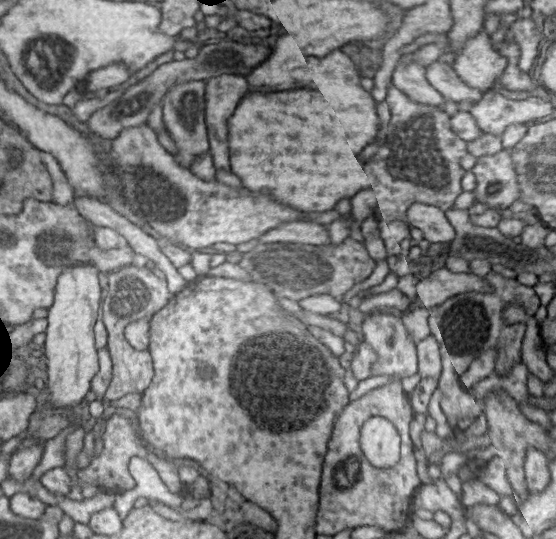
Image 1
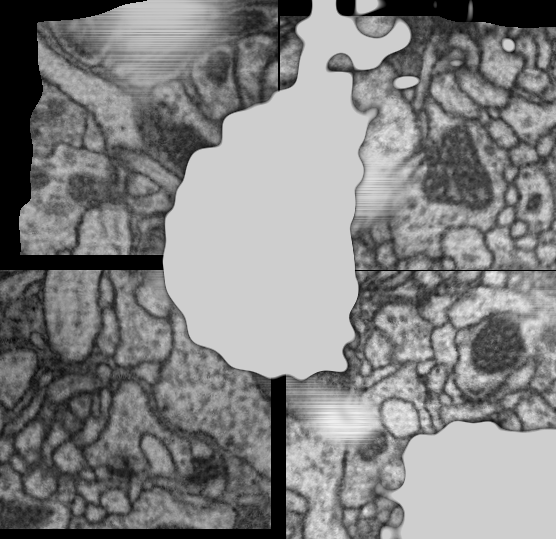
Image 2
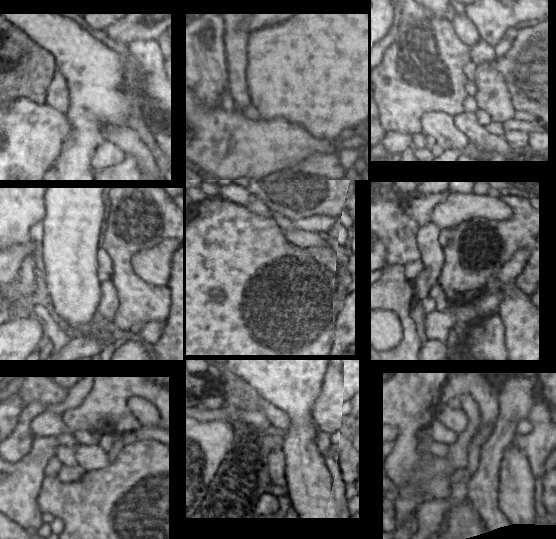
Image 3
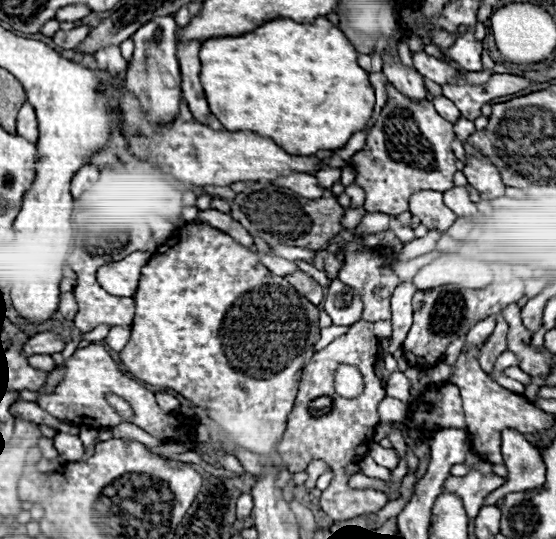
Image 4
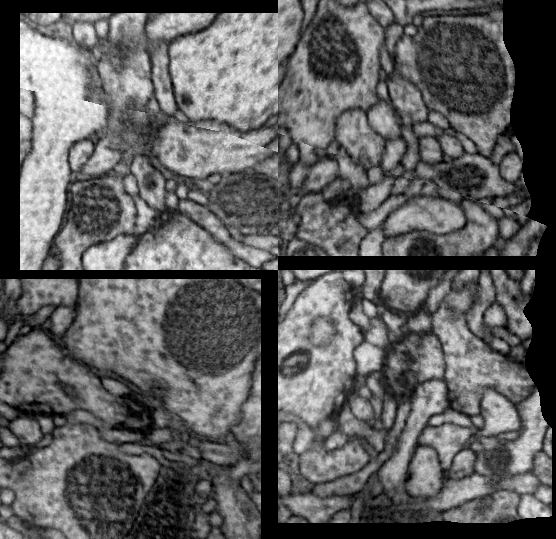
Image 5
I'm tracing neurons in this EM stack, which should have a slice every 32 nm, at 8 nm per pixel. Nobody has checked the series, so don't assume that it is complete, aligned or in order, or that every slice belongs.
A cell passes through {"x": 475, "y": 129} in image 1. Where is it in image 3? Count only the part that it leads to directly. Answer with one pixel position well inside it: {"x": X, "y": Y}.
{"x": 468, "y": 34}

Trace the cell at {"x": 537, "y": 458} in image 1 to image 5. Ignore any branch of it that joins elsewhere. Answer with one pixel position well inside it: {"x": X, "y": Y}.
{"x": 500, "y": 415}

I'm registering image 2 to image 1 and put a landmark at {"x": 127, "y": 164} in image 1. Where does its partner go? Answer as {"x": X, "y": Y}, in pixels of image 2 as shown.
{"x": 159, "y": 115}

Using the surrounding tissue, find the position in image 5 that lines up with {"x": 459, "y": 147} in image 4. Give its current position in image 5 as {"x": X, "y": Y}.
{"x": 384, "y": 51}

